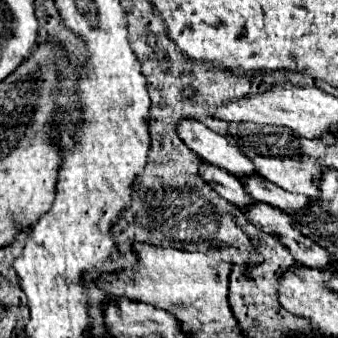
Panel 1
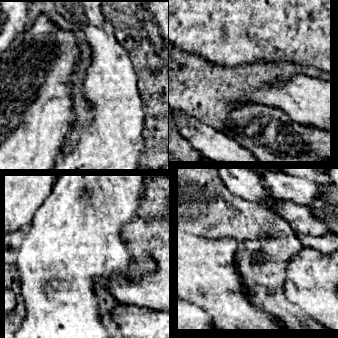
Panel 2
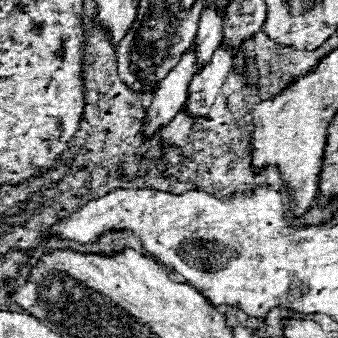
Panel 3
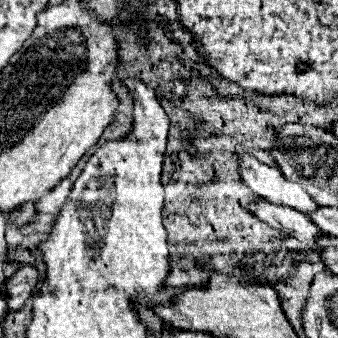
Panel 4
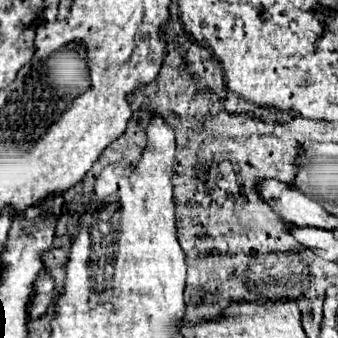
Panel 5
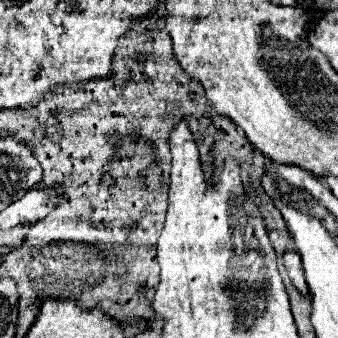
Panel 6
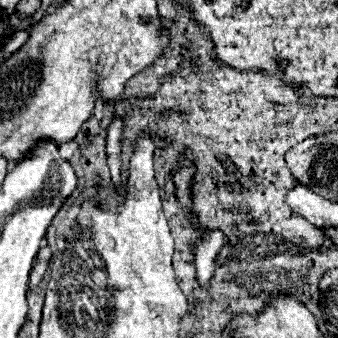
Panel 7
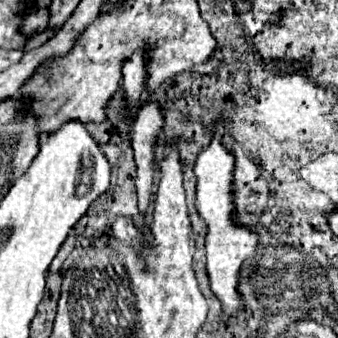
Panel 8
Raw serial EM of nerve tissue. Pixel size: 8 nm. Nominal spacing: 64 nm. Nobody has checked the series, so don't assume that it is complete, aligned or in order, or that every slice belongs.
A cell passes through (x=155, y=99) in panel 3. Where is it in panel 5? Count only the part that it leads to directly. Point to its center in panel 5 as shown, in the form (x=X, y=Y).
(x=294, y=206)

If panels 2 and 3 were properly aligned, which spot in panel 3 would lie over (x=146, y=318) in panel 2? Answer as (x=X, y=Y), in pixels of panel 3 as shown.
(x=321, y=192)

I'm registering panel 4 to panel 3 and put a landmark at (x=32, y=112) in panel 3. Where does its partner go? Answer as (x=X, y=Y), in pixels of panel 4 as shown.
(x=244, y=34)

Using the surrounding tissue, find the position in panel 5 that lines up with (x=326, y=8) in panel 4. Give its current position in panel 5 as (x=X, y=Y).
(x=328, y=19)

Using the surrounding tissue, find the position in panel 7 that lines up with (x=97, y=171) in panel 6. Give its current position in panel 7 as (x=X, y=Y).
(x=229, y=165)

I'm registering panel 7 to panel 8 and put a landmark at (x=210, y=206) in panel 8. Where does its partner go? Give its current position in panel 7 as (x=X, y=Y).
(x=185, y=202)

